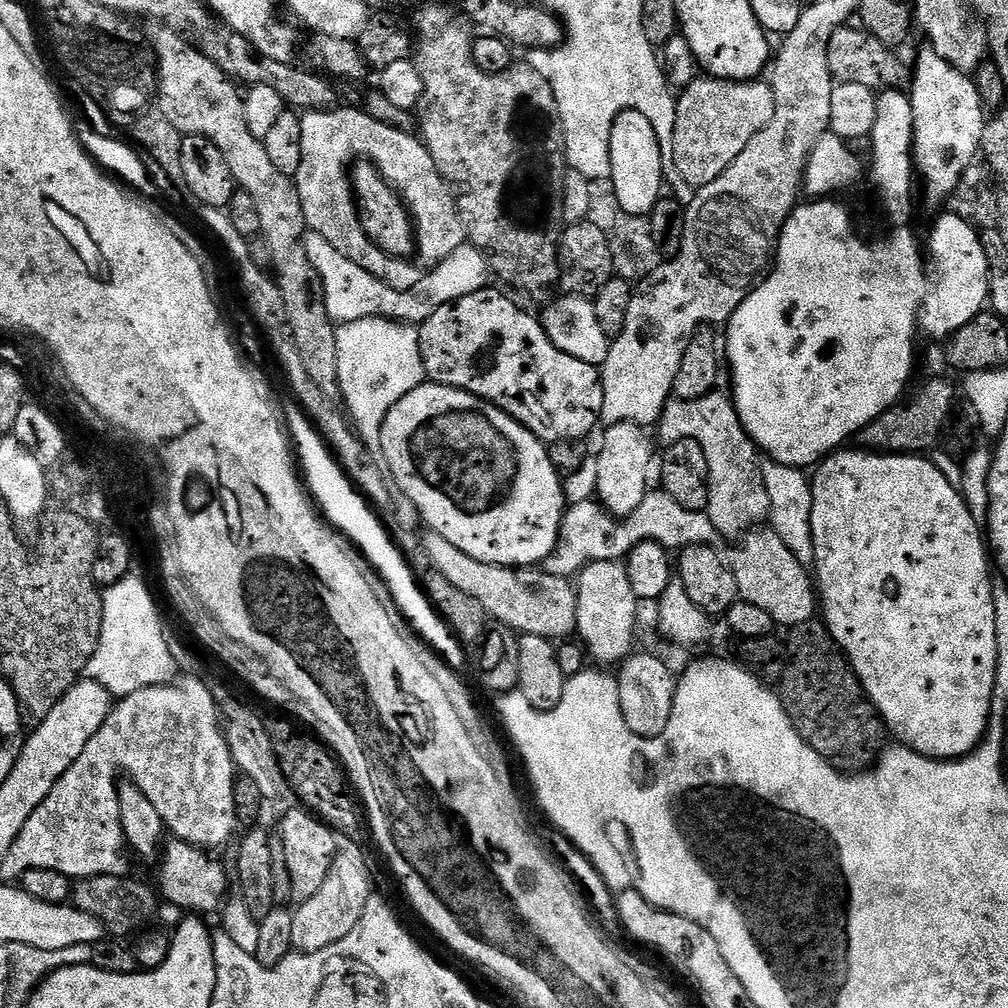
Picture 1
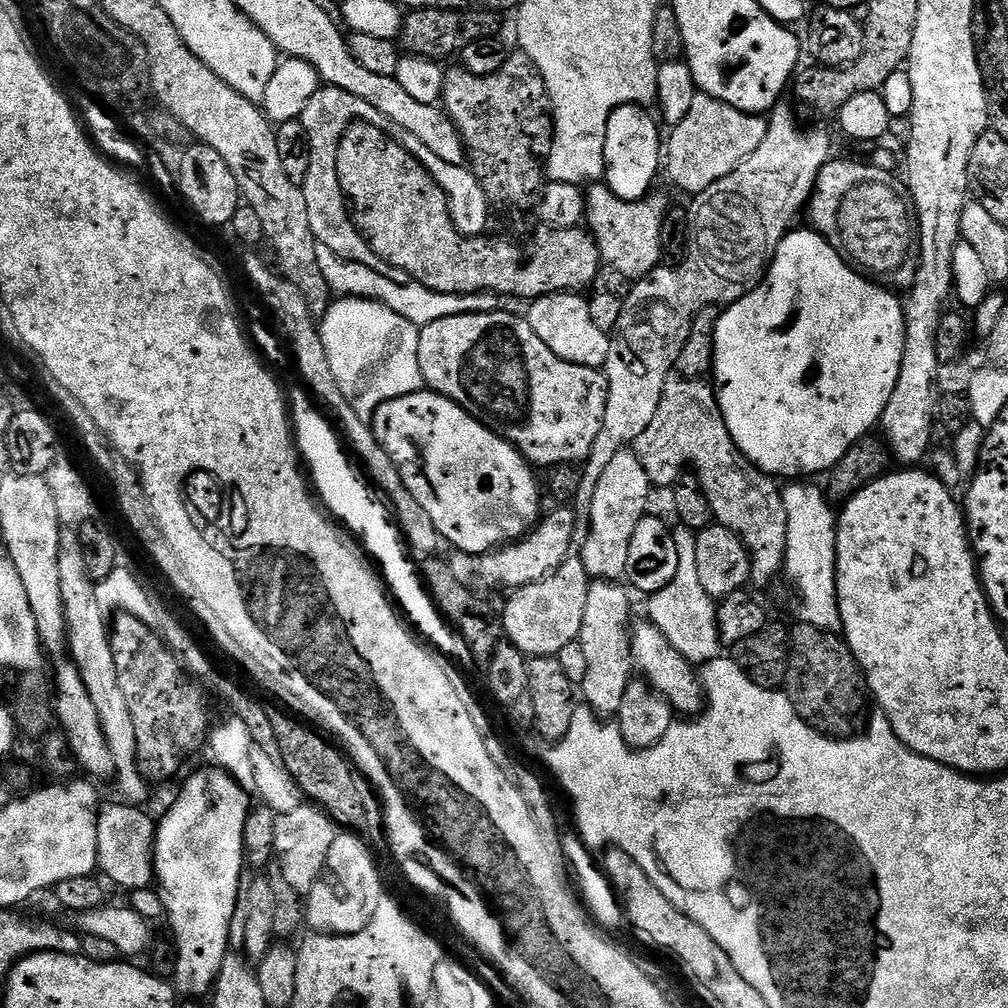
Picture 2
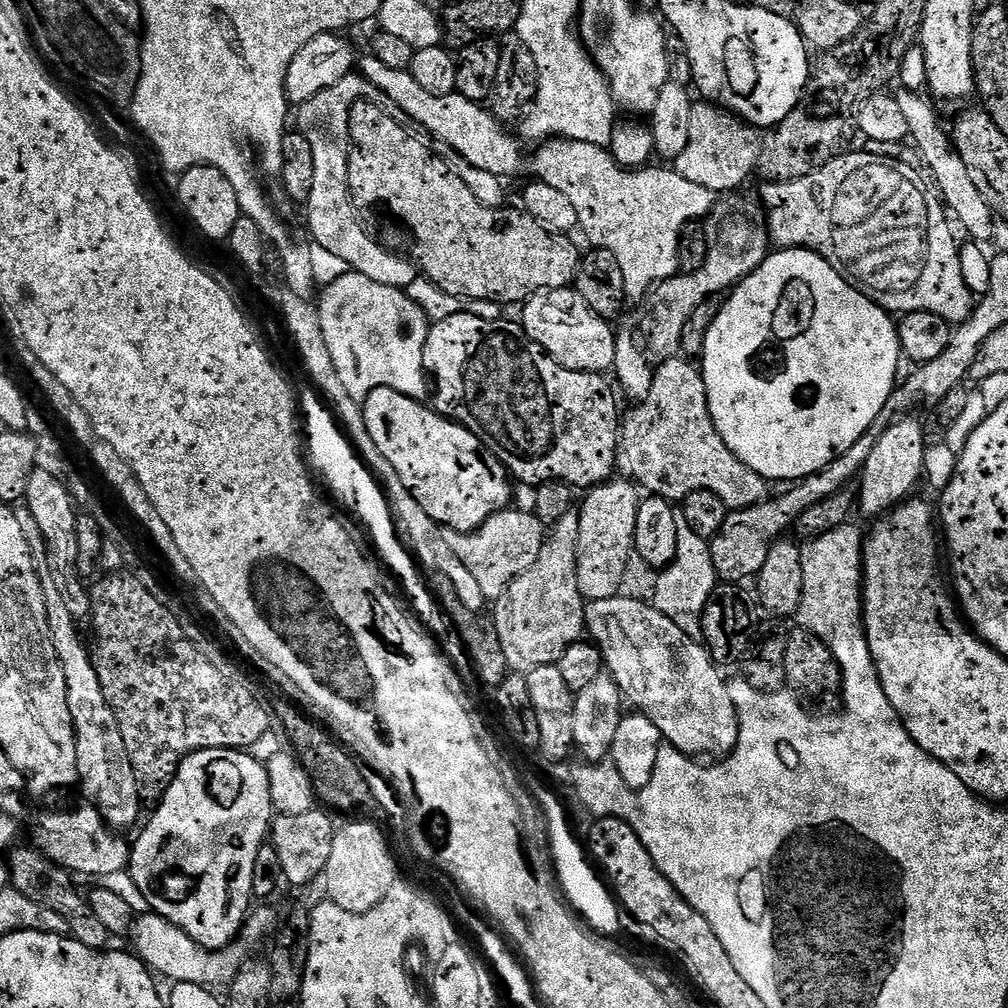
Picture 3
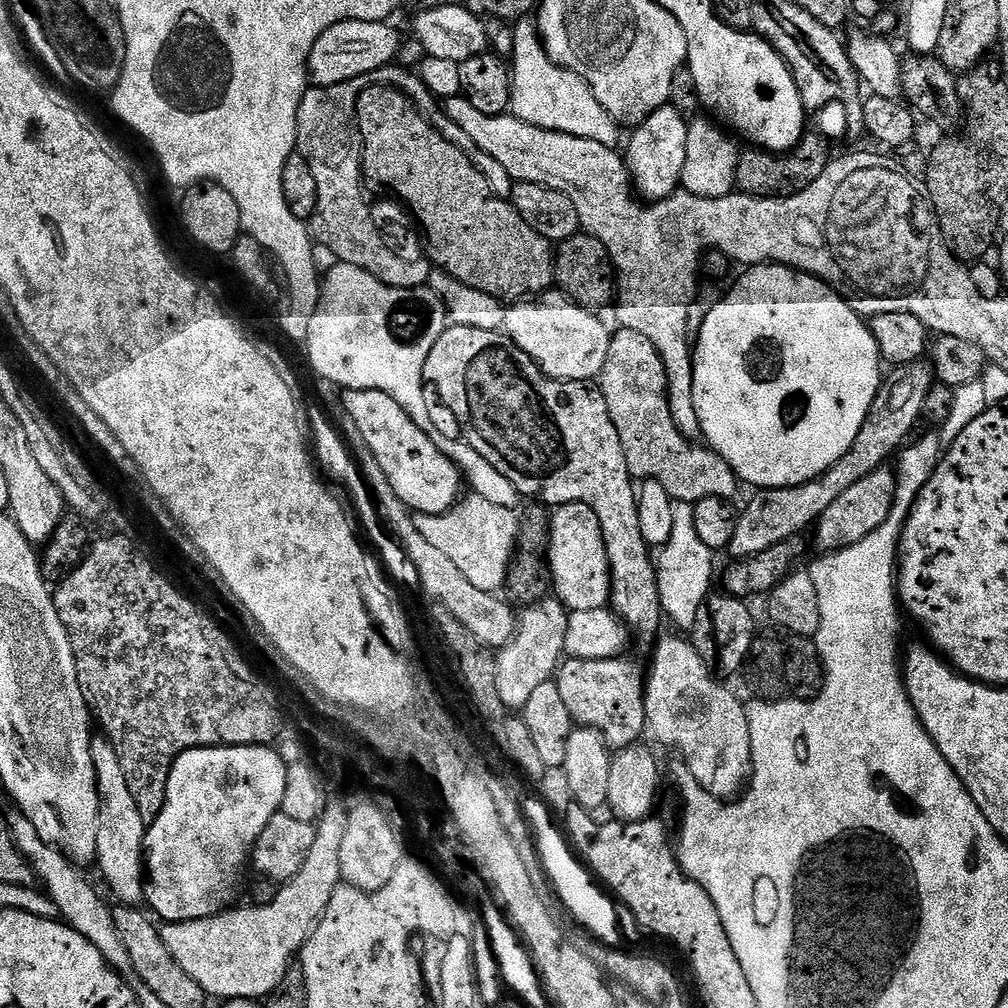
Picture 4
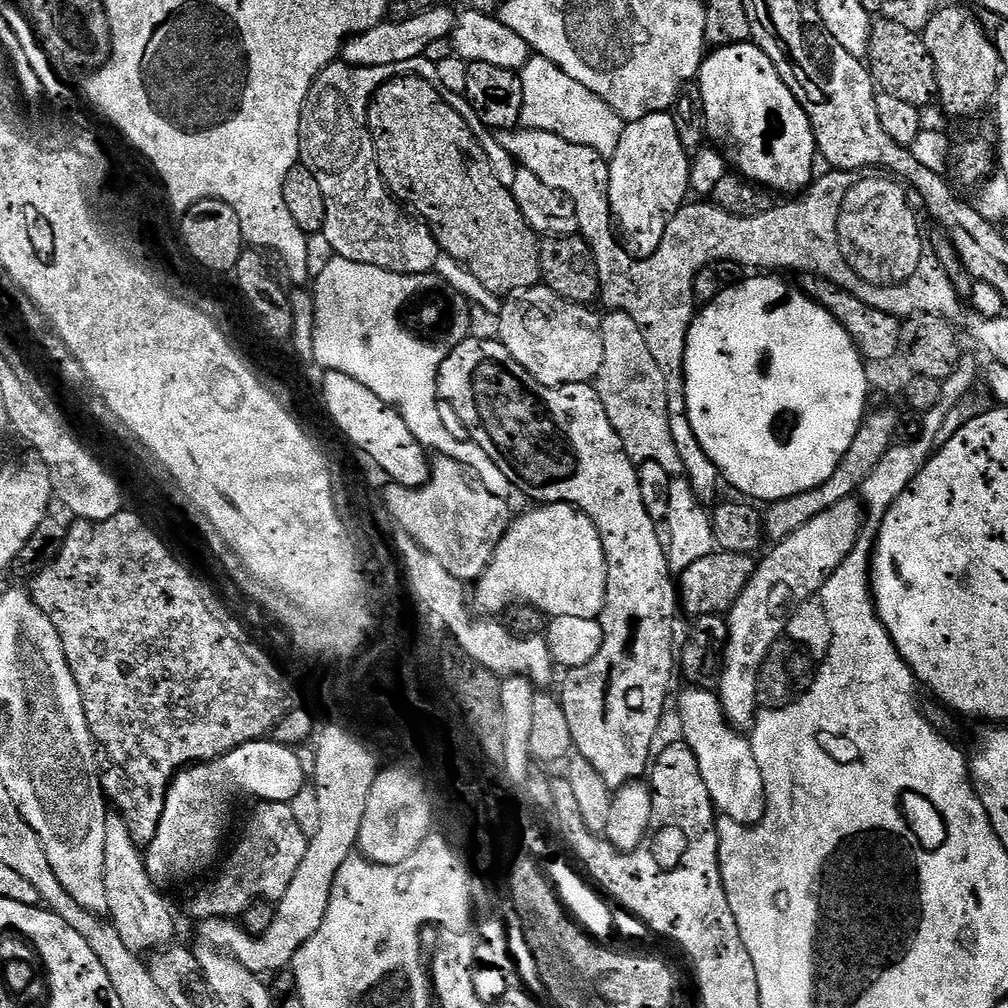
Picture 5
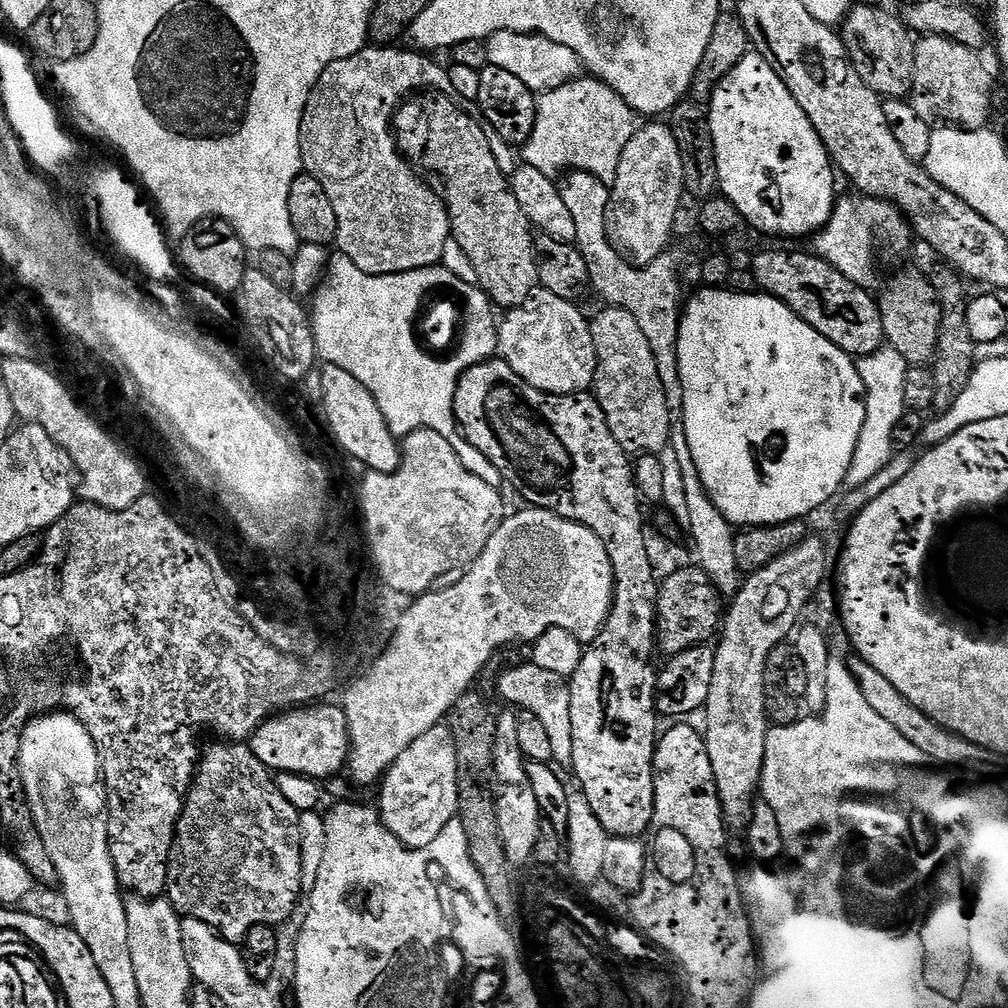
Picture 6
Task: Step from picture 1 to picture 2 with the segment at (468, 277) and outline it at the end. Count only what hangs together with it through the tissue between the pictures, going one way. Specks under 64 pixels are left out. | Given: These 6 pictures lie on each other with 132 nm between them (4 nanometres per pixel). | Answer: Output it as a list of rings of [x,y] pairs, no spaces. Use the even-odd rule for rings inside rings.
[[[321,244],[316,245],[316,253],[318,254],[318,266],[322,266],[322,278],[326,278],[328,283],[329,293],[340,298],[357,296],[363,300],[377,300],[379,304],[384,304],[390,310],[402,314],[402,318],[406,318],[417,326],[438,322],[438,318],[450,318],[458,314],[491,312],[494,308],[493,297],[488,294],[442,294],[415,282],[406,284],[390,282],[390,278],[382,278],[382,274],[374,274],[370,266],[362,266],[358,262],[338,258],[334,250]]]

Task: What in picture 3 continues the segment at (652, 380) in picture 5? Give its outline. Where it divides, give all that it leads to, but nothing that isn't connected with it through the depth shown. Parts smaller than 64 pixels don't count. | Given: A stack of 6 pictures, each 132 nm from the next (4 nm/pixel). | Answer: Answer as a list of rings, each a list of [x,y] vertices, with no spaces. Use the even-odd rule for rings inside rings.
[[[684,358],[662,362],[654,374],[654,382],[644,400],[632,406],[629,412],[627,409],[623,413],[618,445],[623,467],[624,464],[628,467],[627,475],[645,493],[660,496],[669,502],[683,502],[695,492],[712,492],[722,498],[722,502],[730,510],[754,506],[769,495],[769,485],[763,476],[743,464],[730,450],[730,446],[726,446],[726,442],[722,442],[722,434],[718,434],[710,414],[704,373],[697,365],[695,368],[692,364],[695,363]]]

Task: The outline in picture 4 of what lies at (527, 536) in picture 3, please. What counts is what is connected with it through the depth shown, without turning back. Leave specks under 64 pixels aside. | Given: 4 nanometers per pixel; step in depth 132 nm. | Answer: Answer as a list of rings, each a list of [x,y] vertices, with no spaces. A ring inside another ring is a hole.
[[[468,494],[457,500],[450,511],[440,516],[420,514],[415,521],[418,530],[422,530],[422,538],[447,554],[478,590],[499,593],[505,587],[508,564],[517,550],[519,534],[518,516],[513,509],[494,506],[486,498]]]

